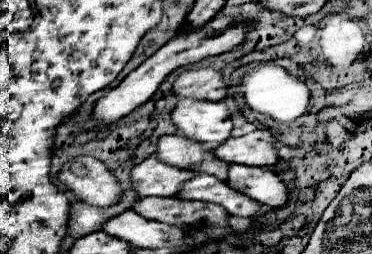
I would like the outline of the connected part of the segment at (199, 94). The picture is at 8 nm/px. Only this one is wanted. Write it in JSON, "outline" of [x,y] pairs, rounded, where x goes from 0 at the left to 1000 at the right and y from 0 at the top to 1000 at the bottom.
{"outline":[[[527,272],[527,280],[495,280],[473,303],[462,335],[462,374],[473,390],[516,382],[516,390],[559,390],[565,350],[586,350],[597,327],[597,303],[581,272]]]}

